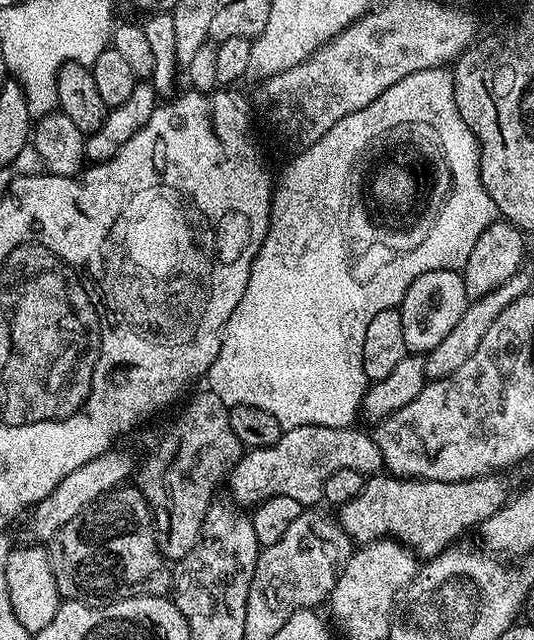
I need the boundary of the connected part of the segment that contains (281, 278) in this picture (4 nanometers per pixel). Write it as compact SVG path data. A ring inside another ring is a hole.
M448 66L406 74L406 78L402 78L402 82L394 82L394 86L390 86L390 90L378 94L378 98L374 98L374 102L370 102L370 106L362 106L362 110L354 110L354 114L346 114L346 118L342 118L342 122L334 122L334 126L330 126L330 130L326 130L326 134L322 134L322 138L318 138L318 142L314 142L314 146L297 151L295 155L296 157L285 166L284 173L278 176L275 181L272 189L272 213L270 214L268 233L250 266L250 278L246 282L246 294L242 294L242 302L238 302L238 306L234 306L234 314L230 314L224 331L220 333L220 356L214 358L206 377L206 383L208 383L207 387L211 392L218 394L218 398L222 398L224 404L229 406L234 404L238 406L258 406L258 410L267 410L268 413L274 414L274 418L278 418L281 429L284 430L297 428L298 426L346 428L357 423L358 413L361 411L364 402L364 394L368 391L370 383L362 366L362 342L366 342L366 326L370 326L374 314L378 314L387 308L399 308L402 298L406 298L406 290L410 290L410 282L414 282L414 278L418 278L422 274L430 274L430 270L450 270L451 272L463 270L466 266L466 258L470 258L478 238L482 235L482 230L486 230L486 226L490 226L497 220L498 213L494 206L494 198L490 198L490 194L486 194L486 186L482 186L480 143L474 138L470 126L466 126L466 122L462 122L462 114L458 114L458 102L454 102L452 68ZM376 132L380 132L378 146L372 152L360 150L360 148L364 148L364 143L367 140L372 140L372 136L376 136ZM436 136L440 139L441 149L436 145ZM404 144L408 144L412 156L400 157L404 152ZM352 156L356 156L356 160L354 160L356 166L358 166L356 174L360 176L360 206L368 210L368 220L386 218L386 238L384 238L384 242L392 242L392 248L390 248L390 244L386 244L388 246L386 252L389 256L393 256L375 274L367 277L363 282L357 279L353 272L344 272L344 264L340 261L340 255L338 255L338 245L340 244L340 227L338 226L340 192L344 192L344 176L349 176L348 164L352 164ZM412 168L417 168L420 171L418 176L412 173ZM426 182L430 182L430 186L434 186L434 192L424 194L421 200L416 199L418 184L421 189L426 190ZM451 184L452 189L449 190L448 197L444 200L443 194ZM429 210L437 211L436 218L432 221L432 224L421 226L420 220L426 216L426 212Z

